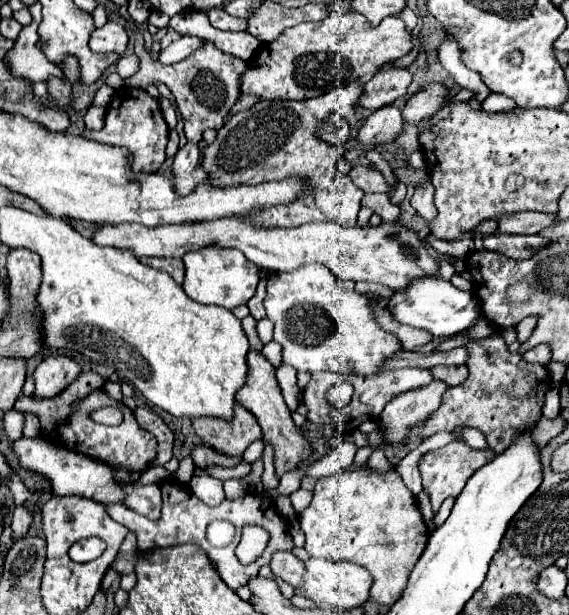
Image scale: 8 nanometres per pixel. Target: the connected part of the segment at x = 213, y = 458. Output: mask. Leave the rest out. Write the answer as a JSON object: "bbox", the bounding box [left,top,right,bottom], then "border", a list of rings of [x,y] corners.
{"bbox":[191,444,241,468],"border":[[[205,444],[199,446],[199,448],[195,448],[195,452],[191,454],[191,458],[193,458],[193,464],[197,468],[207,468],[209,464],[223,464],[223,460],[235,460],[235,466],[241,462],[241,458],[225,458],[219,452],[213,452],[213,448],[209,448]]]}

